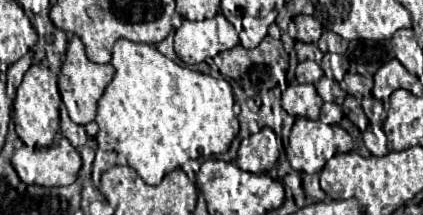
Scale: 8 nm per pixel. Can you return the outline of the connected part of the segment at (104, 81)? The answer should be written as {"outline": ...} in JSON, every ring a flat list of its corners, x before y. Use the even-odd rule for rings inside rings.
{"outline":[[74,35,68,43,66,61,62,65,62,73,60,73,60,79,58,79,58,89,60,89,62,101,68,109,68,115,76,125,88,125,88,123,94,121,96,111,98,111,98,101,100,101,104,89,108,87,108,83,112,81,112,77,114,77,114,67,110,63,108,65,92,63,84,53,82,41]]}

